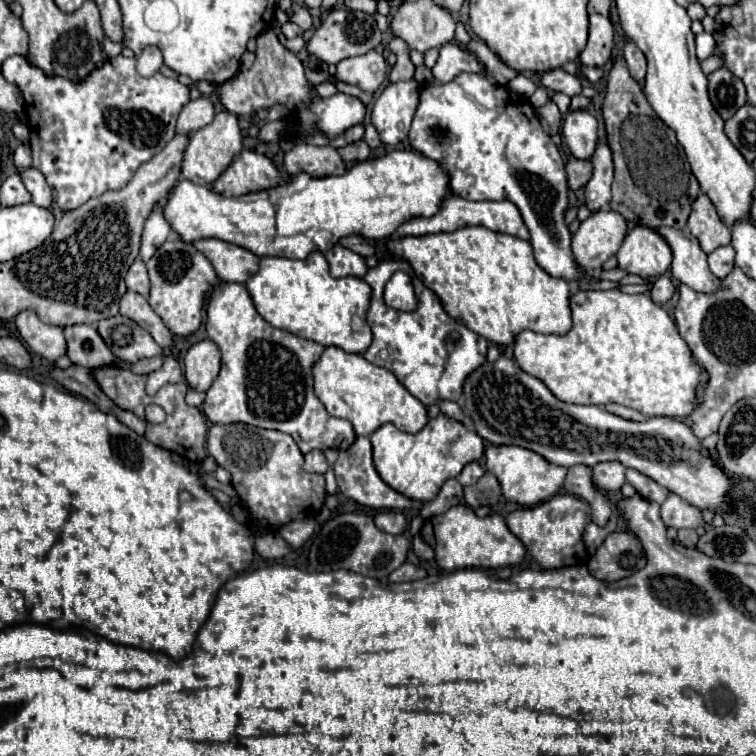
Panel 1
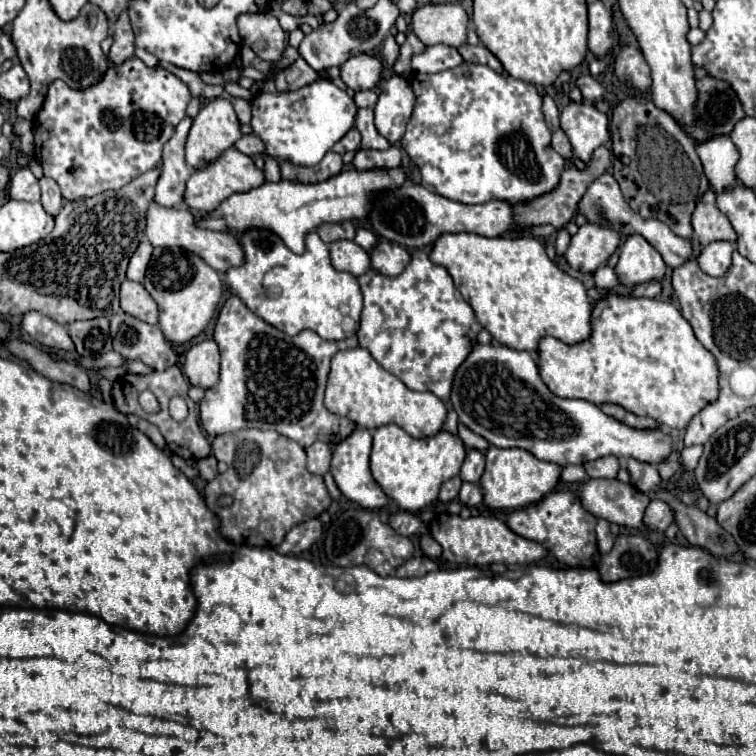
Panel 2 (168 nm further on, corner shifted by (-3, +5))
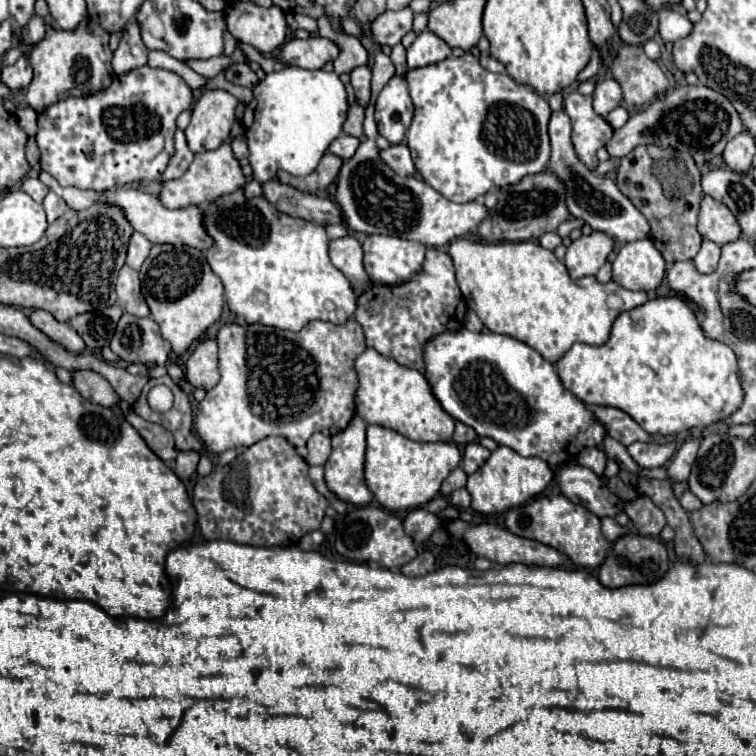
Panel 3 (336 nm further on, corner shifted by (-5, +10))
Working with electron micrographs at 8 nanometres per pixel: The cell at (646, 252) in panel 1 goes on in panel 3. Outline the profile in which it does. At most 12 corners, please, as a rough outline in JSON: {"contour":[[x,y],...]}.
{"contour":[[652,240],[620,248],[612,280],[654,290],[666,262]]}

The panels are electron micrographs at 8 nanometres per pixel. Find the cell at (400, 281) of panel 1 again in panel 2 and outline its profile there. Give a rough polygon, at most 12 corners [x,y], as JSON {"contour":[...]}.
{"contour":[[378,241],[370,261],[382,261],[378,271],[396,277],[410,253],[390,241]]}

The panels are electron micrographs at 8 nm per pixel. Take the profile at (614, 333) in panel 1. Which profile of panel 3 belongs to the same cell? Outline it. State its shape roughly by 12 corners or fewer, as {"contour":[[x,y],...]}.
{"contour":[[654,298],[556,372],[590,406],[680,434],[742,402],[736,356]]}

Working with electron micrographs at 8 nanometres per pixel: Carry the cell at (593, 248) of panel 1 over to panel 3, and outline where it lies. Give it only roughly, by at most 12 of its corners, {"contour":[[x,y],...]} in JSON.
{"contour":[[604,232],[580,236],[566,250],[572,278],[594,276],[614,250]]}

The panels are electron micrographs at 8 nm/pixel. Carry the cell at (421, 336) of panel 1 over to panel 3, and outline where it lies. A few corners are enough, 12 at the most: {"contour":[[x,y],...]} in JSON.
{"contour":[[428,248],[404,284],[372,284],[366,346],[424,374],[426,344],[460,330],[452,258]]}

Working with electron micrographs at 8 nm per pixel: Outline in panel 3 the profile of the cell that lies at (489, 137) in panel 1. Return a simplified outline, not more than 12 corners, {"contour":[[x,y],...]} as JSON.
{"contour":[[470,52],[406,72],[424,182],[472,202],[550,164],[550,106]]}

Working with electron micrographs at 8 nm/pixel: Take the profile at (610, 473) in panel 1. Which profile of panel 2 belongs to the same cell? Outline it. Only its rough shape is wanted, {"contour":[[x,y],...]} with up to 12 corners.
{"contour":[[614,455],[584,463],[588,477],[614,479],[620,461]]}

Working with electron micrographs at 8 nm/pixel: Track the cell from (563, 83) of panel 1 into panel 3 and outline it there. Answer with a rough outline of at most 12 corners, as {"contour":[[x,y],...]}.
{"contour":[[610,80],[596,82],[594,110],[606,116],[622,100],[620,84]]}

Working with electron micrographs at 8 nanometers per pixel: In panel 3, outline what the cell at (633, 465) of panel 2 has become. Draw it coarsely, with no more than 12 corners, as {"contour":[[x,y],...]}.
{"contour":[[634,442],[628,454],[642,468],[660,468],[672,458],[666,446]]}

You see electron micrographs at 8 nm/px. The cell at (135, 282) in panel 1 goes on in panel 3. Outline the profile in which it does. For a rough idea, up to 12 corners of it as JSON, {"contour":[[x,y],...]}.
{"contour":[[132,234],[126,264],[140,270],[152,250],[144,234]]}

